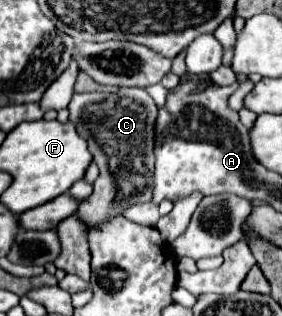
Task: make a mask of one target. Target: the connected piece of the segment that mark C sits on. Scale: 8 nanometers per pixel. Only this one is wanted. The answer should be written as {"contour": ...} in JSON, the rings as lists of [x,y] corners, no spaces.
{"contour":[[[119,89],[117,93],[75,93],[69,103],[69,119],[87,139],[93,161],[99,167],[93,193],[81,203],[77,217],[89,229],[121,215],[127,207],[147,203],[153,197],[155,171],[155,121],[159,107],[145,89]]]}

